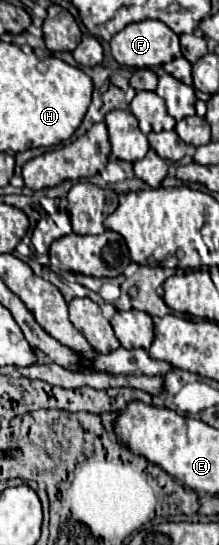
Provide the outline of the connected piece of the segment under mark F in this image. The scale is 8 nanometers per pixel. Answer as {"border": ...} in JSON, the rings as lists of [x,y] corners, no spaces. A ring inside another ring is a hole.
{"border":[[[153,19],[129,23],[109,41],[109,45],[111,45],[111,57],[123,67],[155,67],[155,65],[165,65],[175,57],[181,57],[179,37],[165,23]]]}

